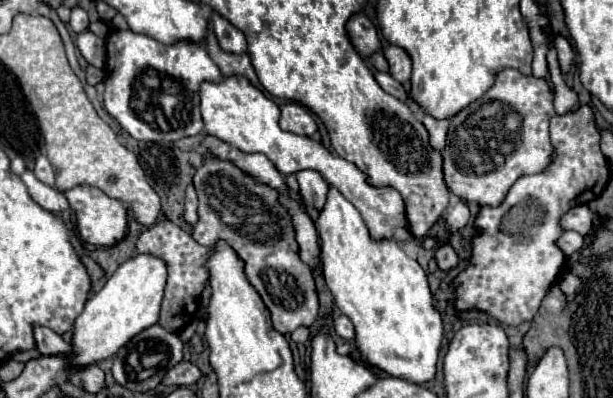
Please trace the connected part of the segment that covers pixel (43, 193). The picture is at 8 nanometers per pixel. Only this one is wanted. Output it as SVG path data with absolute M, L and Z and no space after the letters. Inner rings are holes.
M26 170L20 178L26 184L30 198L38 206L42 206L44 210L48 210L48 212L64 212L64 210L68 210L68 200L64 198L64 194L50 188L50 186L46 186L46 184L42 184L40 180L36 180L36 176L30 170Z

